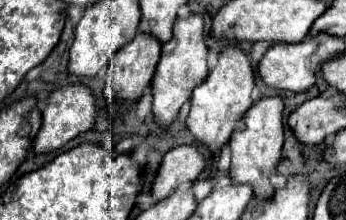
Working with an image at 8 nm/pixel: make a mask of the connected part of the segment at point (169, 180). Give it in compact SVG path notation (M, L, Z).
M179 145L165 153L161 169L153 181L153 197L157 201L169 197L179 185L195 181L205 169L205 157L199 145Z

